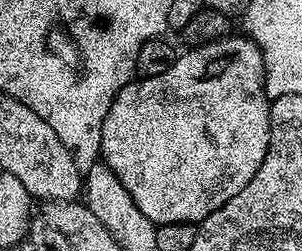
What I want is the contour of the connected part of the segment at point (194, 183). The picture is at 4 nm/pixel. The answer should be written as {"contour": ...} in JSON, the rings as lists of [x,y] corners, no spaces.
{"contour":[[[228,35],[219,37],[215,41],[204,41],[202,45],[196,45],[183,51],[187,53],[180,52],[169,67],[169,71],[161,71],[161,75],[133,79],[113,99],[109,107],[109,115],[105,115],[99,148],[102,154],[102,164],[108,165],[115,172],[117,179],[121,179],[125,191],[133,195],[133,203],[137,203],[137,207],[141,207],[141,213],[154,221],[156,226],[165,223],[185,223],[186,221],[201,223],[210,213],[217,211],[225,203],[229,203],[229,199],[233,199],[233,195],[237,195],[237,191],[241,191],[241,187],[245,187],[245,183],[249,183],[249,179],[257,175],[257,167],[261,167],[261,159],[265,159],[265,151],[269,147],[271,138],[271,101],[265,88],[263,53],[250,37],[235,36]]]}

